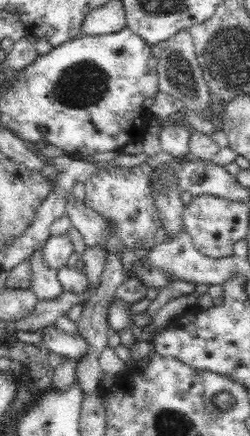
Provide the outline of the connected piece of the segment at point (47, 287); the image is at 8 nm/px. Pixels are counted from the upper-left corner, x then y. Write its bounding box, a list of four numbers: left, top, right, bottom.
[27,245,62,300]

